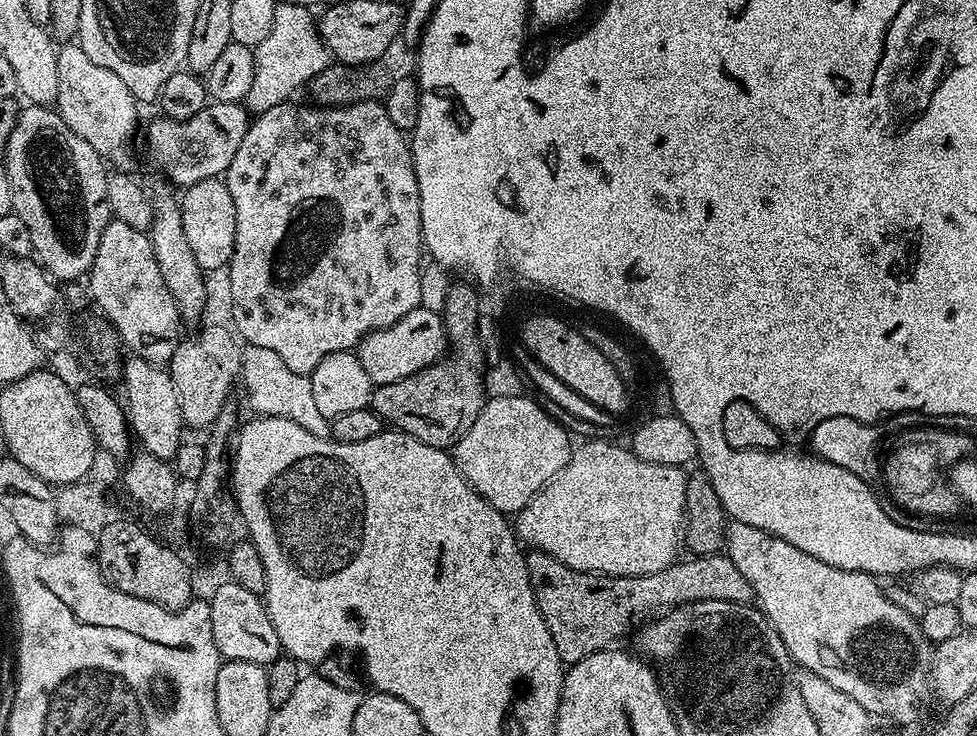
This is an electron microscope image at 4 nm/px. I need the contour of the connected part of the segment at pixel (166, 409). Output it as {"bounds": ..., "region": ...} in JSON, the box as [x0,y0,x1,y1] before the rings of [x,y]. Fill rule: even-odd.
{"bounds":[122,355,186,462],"region":[[[129,355],[127,359],[124,364],[122,404],[126,409],[131,435],[140,439],[140,444],[144,447],[141,449],[147,455],[170,462],[186,436],[186,425],[180,413],[172,377],[161,365],[151,364],[134,355]]]}

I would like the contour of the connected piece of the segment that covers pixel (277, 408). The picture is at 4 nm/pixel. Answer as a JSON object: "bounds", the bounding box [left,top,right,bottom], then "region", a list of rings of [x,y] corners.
{"bounds":[242,346,332,437],"region":[[[262,346],[245,347],[242,352],[242,384],[243,380],[253,413],[286,418],[290,422],[298,422],[298,426],[302,426],[302,430],[310,430],[310,434],[331,437],[332,425],[314,403],[311,379],[294,374],[294,370],[274,354],[274,350],[266,350]]]}

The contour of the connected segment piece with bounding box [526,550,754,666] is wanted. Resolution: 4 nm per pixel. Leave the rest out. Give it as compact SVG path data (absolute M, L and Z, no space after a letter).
M535 550L529 551L526 559L536 605L546 622L546 630L550 630L550 638L554 638L554 650L558 650L558 658L565 666L582 662L582 658L595 652L605 651L609 646L615 645L612 643L619 636L633 631L632 624L643 625L657 614L679 608L682 604L717 600L751 605L754 600L750 582L742 578L738 566L734 566L734 562L727 554L692 556L687 558L688 560L681 559L654 574L645 576L601 576L598 572L579 572L573 568L567 568L562 562L558 562L558 558Z

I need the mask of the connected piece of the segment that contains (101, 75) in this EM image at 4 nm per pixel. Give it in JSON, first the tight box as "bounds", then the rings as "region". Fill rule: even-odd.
{"bounds":[54,42,138,154],"region":[[[68,42],[57,51],[58,62],[58,94],[54,105],[60,113],[62,122],[78,134],[94,150],[101,154],[109,154],[115,148],[124,148],[132,140],[136,132],[136,107],[138,101],[130,94],[126,82],[114,74],[114,70],[106,70],[106,66],[98,66],[98,62],[86,58],[79,43]]]}

